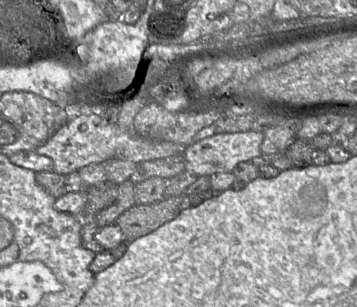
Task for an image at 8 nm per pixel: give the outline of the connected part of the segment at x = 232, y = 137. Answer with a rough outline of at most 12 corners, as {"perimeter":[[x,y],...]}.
{"perimeter":[[264,132],[215,133],[190,143],[185,170],[232,172],[261,155]]}

